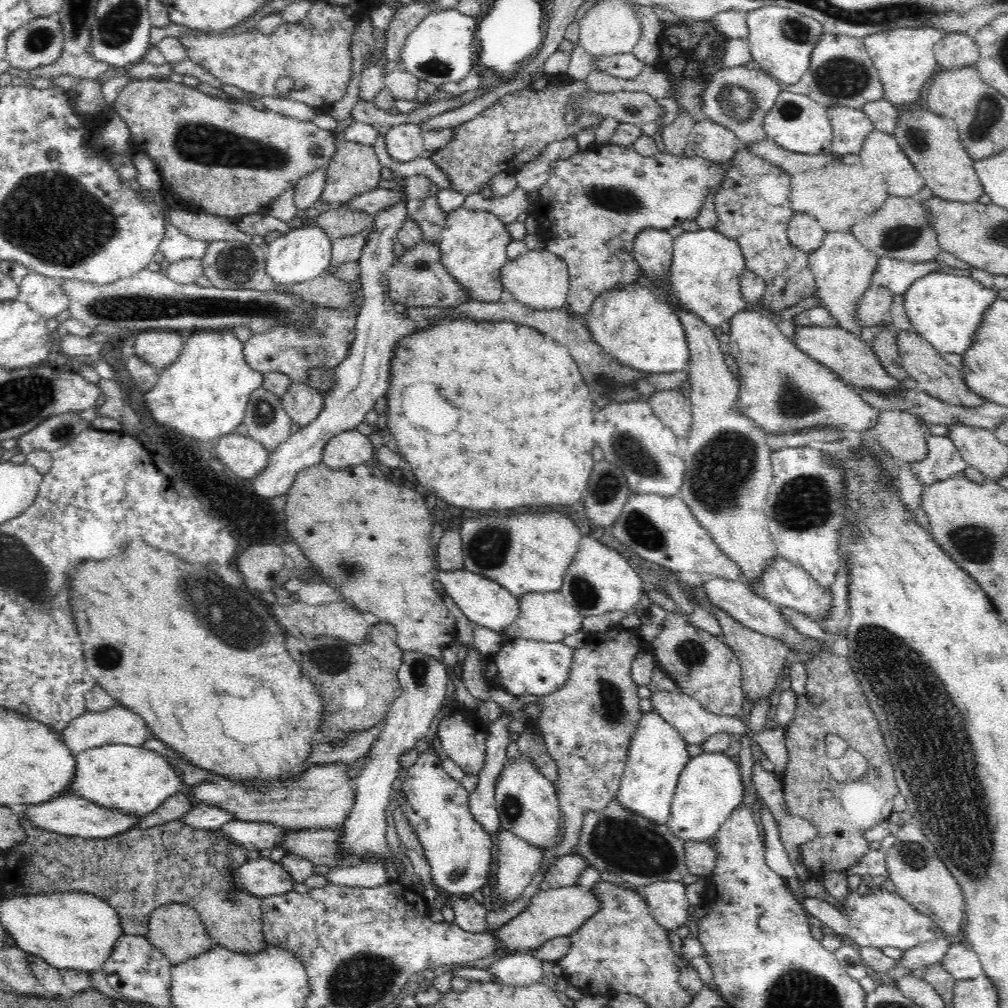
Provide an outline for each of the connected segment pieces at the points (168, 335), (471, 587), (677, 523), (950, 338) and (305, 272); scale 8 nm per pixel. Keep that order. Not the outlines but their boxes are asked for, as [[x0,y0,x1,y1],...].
[[135,329,184,370],[435,568,519,633],[608,493,742,580],[905,271,997,354],[265,225,332,286]]

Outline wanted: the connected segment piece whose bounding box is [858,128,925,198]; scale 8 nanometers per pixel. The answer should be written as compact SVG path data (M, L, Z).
M872 130L858 152L860 163L882 176L892 196L915 198L924 188L925 180L904 153L894 135Z

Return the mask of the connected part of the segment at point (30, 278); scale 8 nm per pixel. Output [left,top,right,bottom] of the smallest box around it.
[17,271,69,319]

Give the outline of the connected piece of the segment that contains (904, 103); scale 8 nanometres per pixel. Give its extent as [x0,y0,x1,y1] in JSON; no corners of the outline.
[863,28,944,108]

